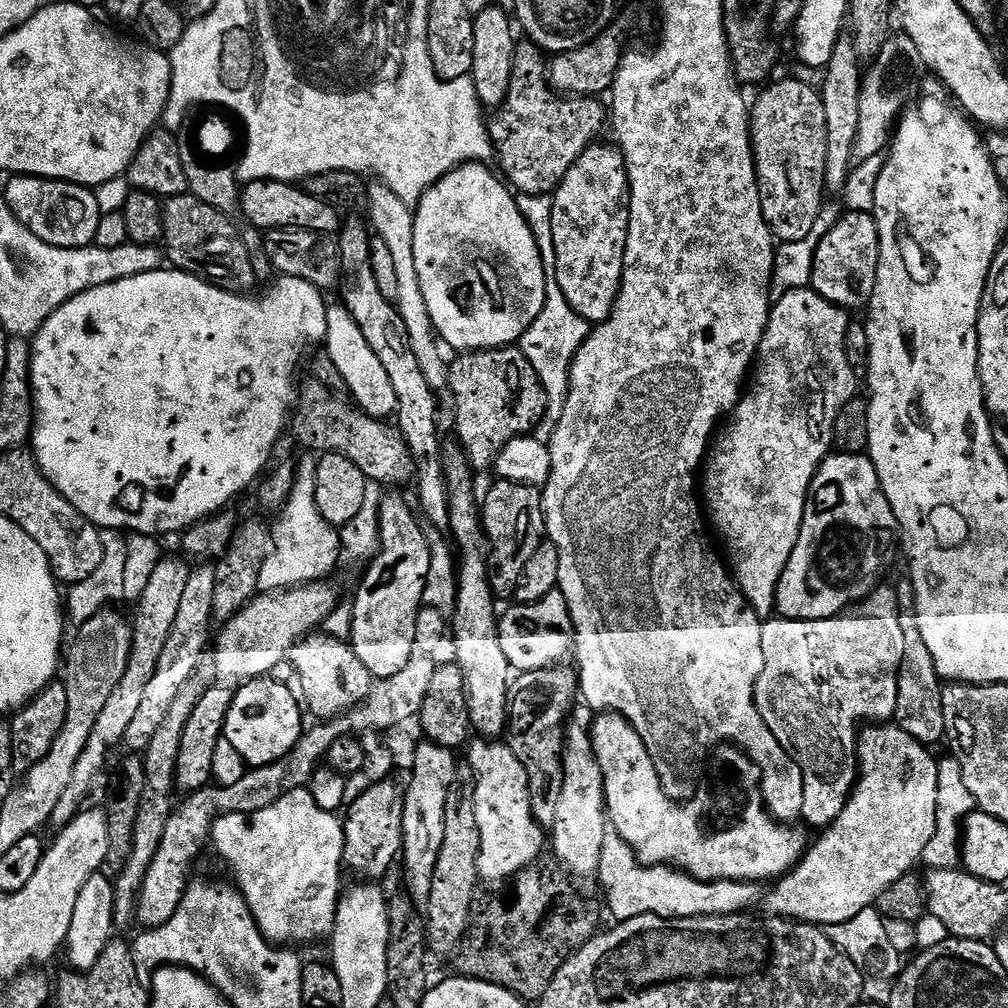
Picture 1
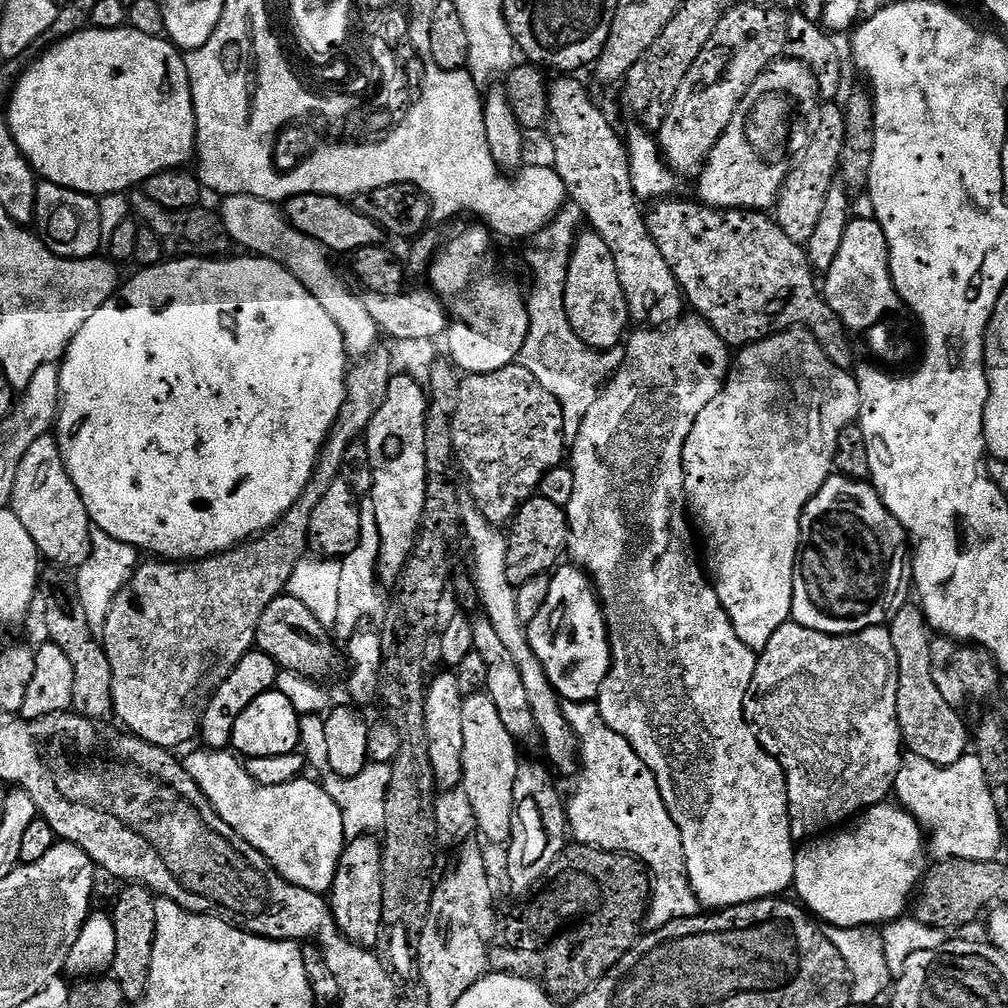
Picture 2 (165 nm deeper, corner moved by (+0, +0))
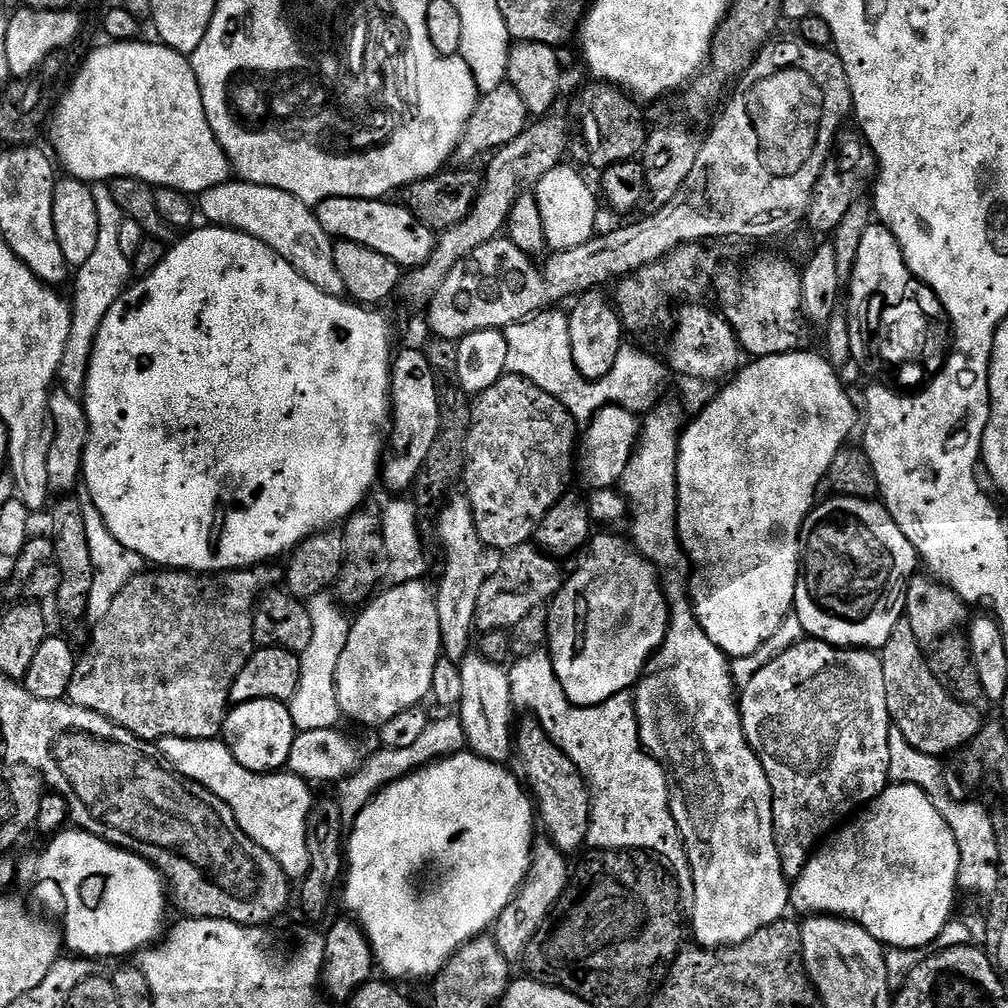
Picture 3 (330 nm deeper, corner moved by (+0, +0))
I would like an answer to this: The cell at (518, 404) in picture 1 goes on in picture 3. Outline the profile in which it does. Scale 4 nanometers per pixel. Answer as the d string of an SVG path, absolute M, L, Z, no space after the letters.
M501 374L498 382L479 393L475 400L468 421L468 437L464 440L462 488L472 507L474 526L482 544L489 549L497 548L497 553L503 554L529 543L542 518L546 518L546 514L569 491L568 483L574 480L578 425L561 400L546 394L546 390L521 376Z

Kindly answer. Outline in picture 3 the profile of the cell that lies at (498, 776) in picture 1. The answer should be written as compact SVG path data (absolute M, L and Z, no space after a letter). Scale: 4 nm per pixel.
M470 654L458 667L462 684L462 694L458 699L458 715L468 739L467 747L477 756L492 760L496 764L504 764L507 756L511 757L514 752L514 719L512 720L514 705L508 681L508 668L505 665L490 662L479 654Z

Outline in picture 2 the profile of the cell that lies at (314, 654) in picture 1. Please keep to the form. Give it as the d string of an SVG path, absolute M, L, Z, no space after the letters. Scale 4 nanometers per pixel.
M282 594L266 606L266 614L258 622L255 647L259 651L270 654L281 669L291 672L293 676L303 676L313 682L324 682L331 672L340 668L340 656L336 653L338 647L333 633L323 628L321 617L310 614L298 598Z

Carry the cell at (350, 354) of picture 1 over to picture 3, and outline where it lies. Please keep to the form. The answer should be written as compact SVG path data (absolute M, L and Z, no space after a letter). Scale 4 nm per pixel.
M233 178L222 186L199 193L198 212L205 216L209 225L217 228L233 228L244 232L250 238L262 242L269 250L281 256L298 274L302 274L318 290L331 296L345 295L342 274L334 266L332 237L322 230L315 211L298 198L286 194L286 190L274 190L270 186L247 184L245 180Z

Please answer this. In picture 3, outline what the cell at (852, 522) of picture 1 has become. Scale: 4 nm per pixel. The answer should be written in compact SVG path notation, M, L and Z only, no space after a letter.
M838 495L831 499L813 507L800 532L802 590L796 594L794 616L813 640L824 640L837 648L883 650L886 642L890 642L890 634L894 634L894 626L898 626L904 615L904 593L918 568L916 547L910 537L902 534L883 503Z

